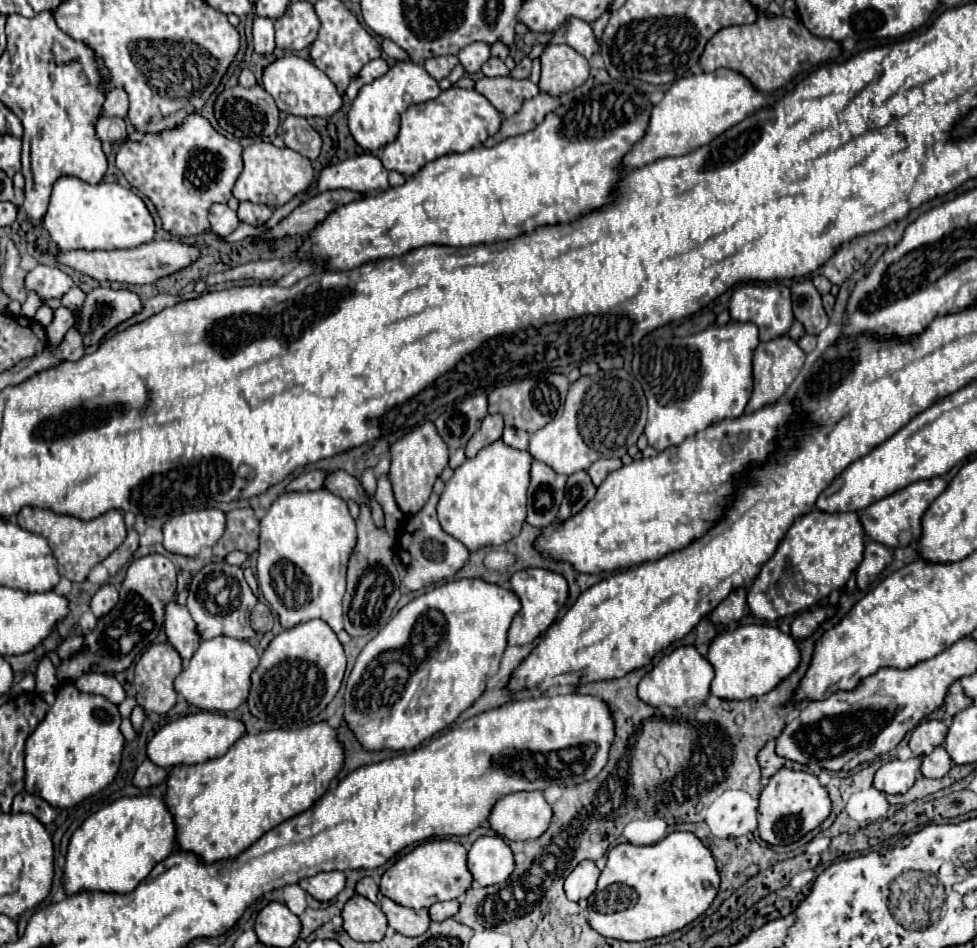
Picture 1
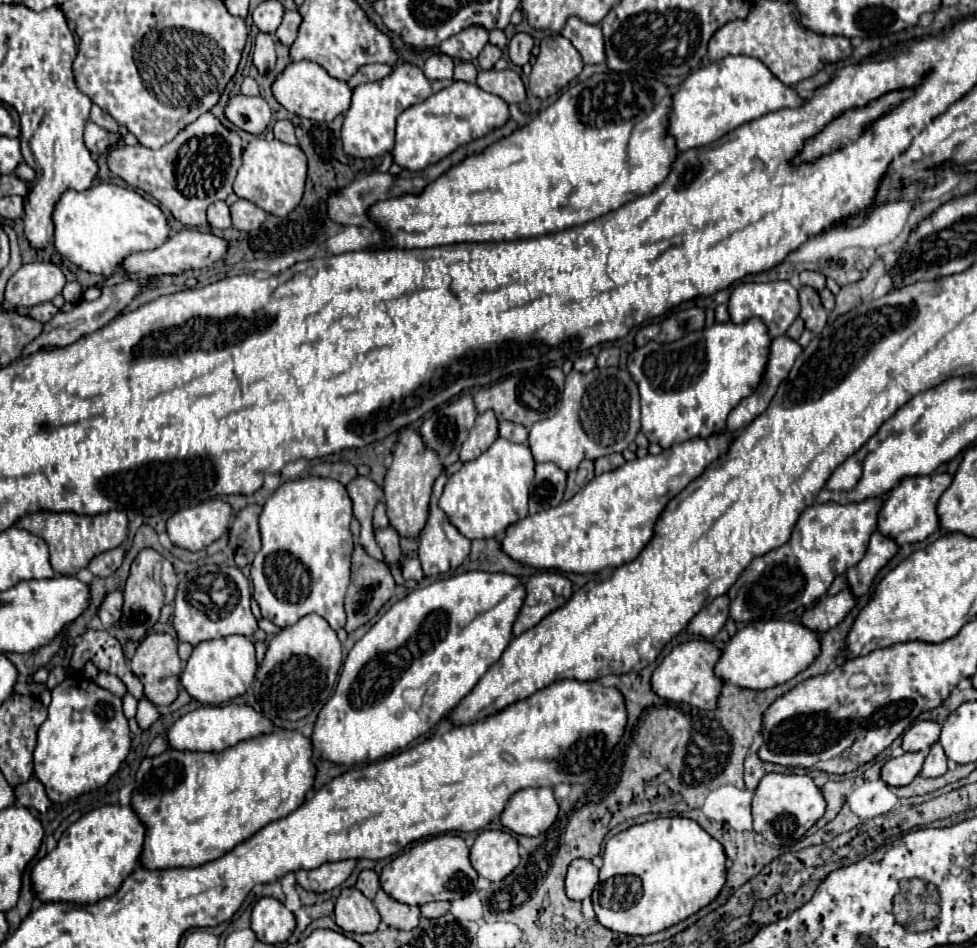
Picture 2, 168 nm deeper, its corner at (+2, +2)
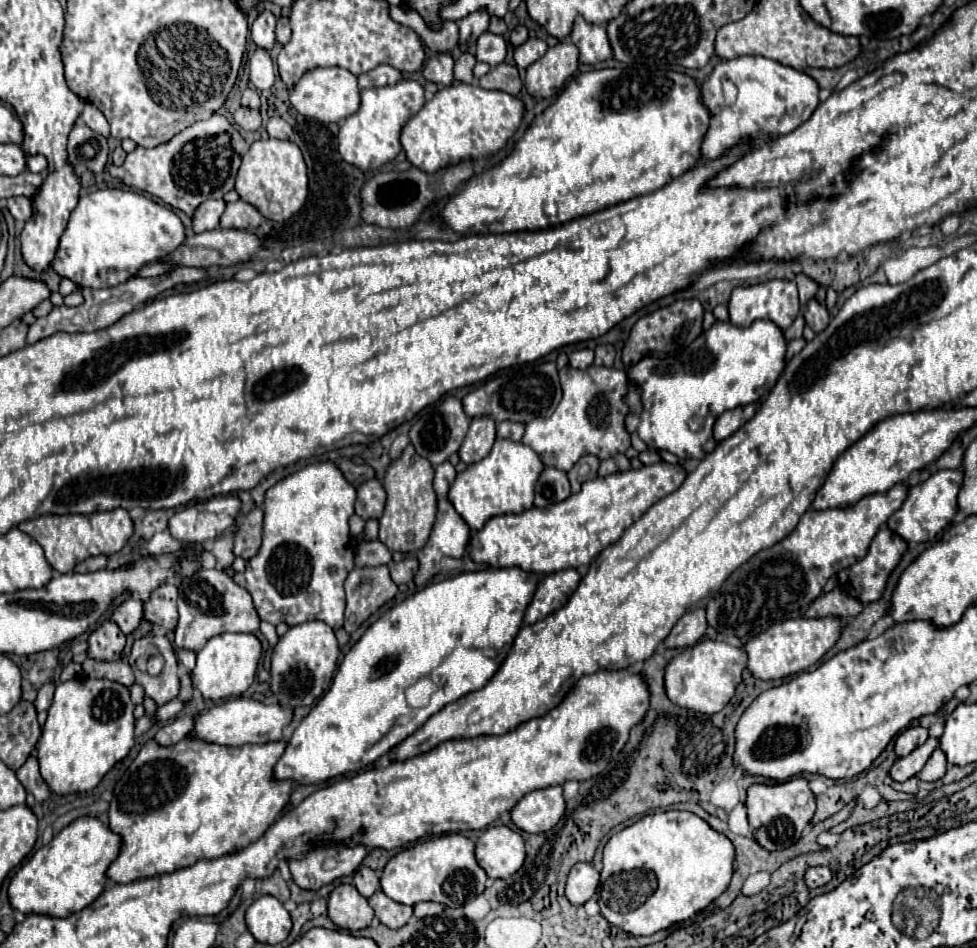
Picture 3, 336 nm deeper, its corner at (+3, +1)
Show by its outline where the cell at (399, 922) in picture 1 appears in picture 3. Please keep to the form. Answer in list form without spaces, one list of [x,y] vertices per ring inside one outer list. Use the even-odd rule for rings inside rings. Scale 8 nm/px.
[[[377,891],[375,895],[371,895],[371,897],[369,897],[369,905],[373,907],[375,917],[377,917],[383,925],[387,925],[389,929],[399,929],[399,927],[403,927],[403,925],[411,919],[411,915],[413,915],[413,907],[389,899],[383,891]]]

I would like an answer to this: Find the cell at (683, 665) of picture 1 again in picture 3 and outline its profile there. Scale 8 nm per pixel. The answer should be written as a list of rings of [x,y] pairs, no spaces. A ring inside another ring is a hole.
[[[699,641],[677,657],[665,669],[665,689],[667,697],[685,709],[699,713],[719,713],[735,695],[737,685],[741,683],[741,673],[747,667],[747,653],[741,647],[733,647],[725,641]]]

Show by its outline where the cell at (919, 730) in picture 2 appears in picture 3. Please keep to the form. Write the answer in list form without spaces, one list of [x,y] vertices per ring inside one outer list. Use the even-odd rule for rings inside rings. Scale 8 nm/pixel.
[[[909,727],[909,729],[905,729],[905,731],[899,733],[899,737],[895,739],[895,753],[897,753],[897,757],[909,755],[915,747],[923,745],[927,737],[929,737],[929,733],[927,733],[927,729],[923,729],[923,727]]]

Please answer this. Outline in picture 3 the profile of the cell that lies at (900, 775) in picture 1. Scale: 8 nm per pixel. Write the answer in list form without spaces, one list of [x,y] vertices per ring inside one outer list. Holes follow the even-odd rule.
[[[929,737],[923,745],[919,745],[917,749],[913,749],[907,757],[897,759],[895,765],[891,767],[889,775],[891,775],[895,781],[907,781],[909,777],[917,775],[917,773],[925,767],[927,759],[931,757],[931,753],[933,753],[933,749],[935,749],[937,745],[939,745],[939,739],[937,739],[937,737]]]

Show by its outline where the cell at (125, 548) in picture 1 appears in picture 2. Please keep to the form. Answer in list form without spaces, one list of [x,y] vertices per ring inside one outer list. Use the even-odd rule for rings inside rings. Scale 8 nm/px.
[[[118,546],[114,550],[102,552],[96,558],[92,558],[92,562],[88,564],[88,570],[94,576],[108,578],[108,576],[112,576],[122,566],[122,560],[124,560],[124,546]]]

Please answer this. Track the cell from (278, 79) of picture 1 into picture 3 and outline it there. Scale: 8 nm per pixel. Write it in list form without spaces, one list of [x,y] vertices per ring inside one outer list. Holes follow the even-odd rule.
[[[323,67],[305,73],[303,79],[291,91],[291,105],[305,117],[313,117],[321,123],[339,123],[341,119],[353,115],[361,103],[361,89],[357,85],[357,77],[341,67]]]

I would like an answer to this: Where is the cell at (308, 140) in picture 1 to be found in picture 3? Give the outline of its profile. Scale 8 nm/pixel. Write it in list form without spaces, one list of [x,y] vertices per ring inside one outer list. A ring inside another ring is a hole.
[[[271,117],[269,123],[267,123],[267,133],[269,137],[275,137],[275,139],[293,139],[293,129],[287,121],[283,121],[281,117]]]

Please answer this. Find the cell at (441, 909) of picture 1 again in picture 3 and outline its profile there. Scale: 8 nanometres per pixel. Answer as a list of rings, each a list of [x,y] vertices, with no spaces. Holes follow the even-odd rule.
[[[417,903],[413,909],[415,909],[415,917],[419,917],[419,919],[443,913],[443,905],[441,903]]]

